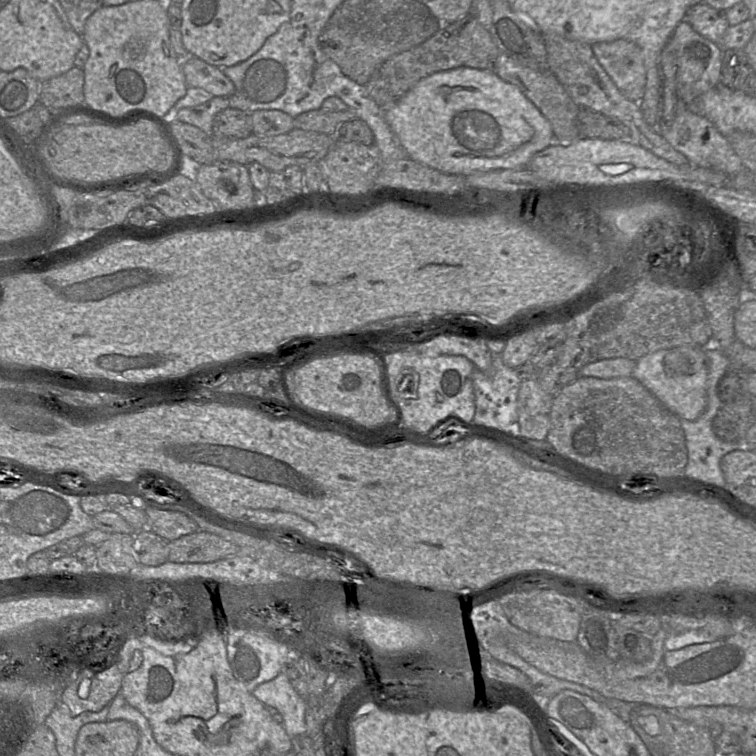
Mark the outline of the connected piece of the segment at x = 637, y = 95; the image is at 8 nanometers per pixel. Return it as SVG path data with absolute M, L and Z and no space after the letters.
M625 39L598 42L591 47L619 91L627 99L639 103L646 86L646 66L641 48Z

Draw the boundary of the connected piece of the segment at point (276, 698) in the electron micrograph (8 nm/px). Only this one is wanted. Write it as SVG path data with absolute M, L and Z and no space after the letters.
M284 673L258 685L252 694L264 705L279 711L283 717L283 727L290 738L306 733L306 701L296 692Z

